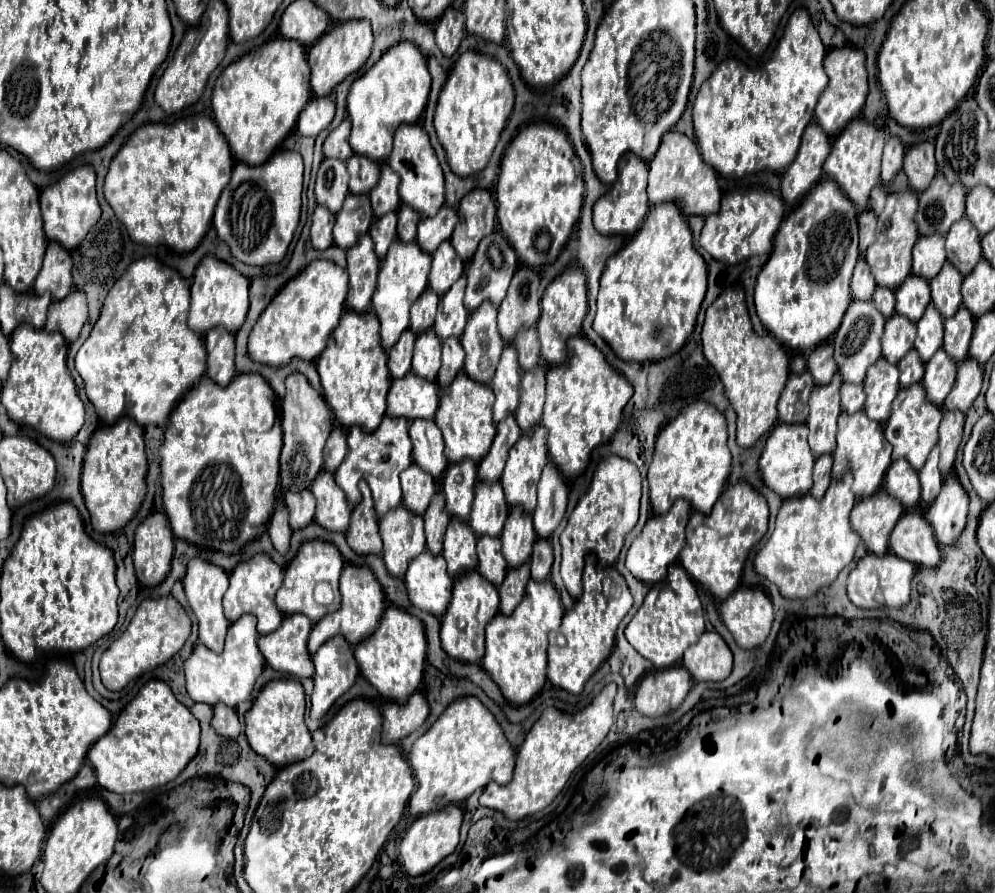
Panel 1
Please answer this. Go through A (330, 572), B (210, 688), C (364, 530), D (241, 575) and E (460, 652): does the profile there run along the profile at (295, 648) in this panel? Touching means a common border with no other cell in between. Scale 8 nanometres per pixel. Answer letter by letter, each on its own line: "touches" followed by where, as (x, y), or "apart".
A: touches (303, 614)
B: touches (260, 650)
C: apart
D: touches (274, 630)
E: apart

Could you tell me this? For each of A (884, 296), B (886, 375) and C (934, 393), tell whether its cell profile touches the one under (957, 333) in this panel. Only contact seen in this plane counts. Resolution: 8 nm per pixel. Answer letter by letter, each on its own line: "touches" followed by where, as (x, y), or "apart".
A: apart
B: apart
C: touches (949, 356)

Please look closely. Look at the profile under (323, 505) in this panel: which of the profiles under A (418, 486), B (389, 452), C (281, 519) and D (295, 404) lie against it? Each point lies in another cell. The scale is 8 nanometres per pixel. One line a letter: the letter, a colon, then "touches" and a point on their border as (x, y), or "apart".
A: apart
B: touches (343, 491)
C: apart
D: touches (315, 478)

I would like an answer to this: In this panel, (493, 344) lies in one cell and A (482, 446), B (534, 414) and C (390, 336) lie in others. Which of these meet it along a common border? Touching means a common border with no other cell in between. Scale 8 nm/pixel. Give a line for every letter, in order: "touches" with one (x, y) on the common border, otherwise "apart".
A: touches (474, 380)
B: apart
C: apart

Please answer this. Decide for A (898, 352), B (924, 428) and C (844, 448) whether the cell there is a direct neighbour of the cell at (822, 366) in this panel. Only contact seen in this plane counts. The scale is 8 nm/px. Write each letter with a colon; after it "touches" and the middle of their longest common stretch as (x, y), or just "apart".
A: apart
B: apart
C: apart

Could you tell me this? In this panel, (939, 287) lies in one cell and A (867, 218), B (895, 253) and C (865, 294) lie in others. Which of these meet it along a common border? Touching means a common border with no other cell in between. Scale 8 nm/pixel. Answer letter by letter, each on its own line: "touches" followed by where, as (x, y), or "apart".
A: apart
B: apart
C: apart

